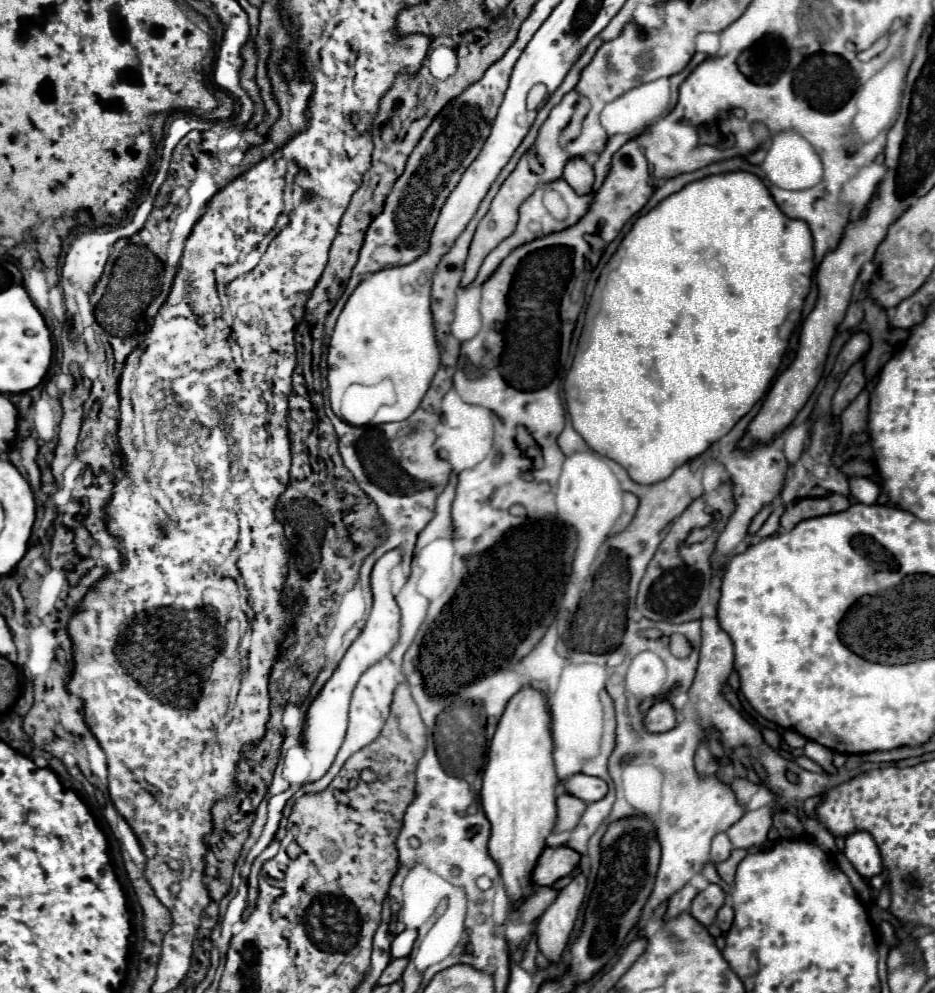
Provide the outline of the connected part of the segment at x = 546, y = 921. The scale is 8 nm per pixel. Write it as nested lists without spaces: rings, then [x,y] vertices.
[[[583,874],[575,876],[557,896],[557,900],[537,920],[539,950],[549,962],[559,962],[561,954],[571,938],[579,908],[585,898],[587,880]]]

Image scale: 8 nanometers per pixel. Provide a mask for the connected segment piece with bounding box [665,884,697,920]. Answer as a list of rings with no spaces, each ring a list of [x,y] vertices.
[[[685,884],[685,888],[681,888],[681,892],[675,892],[669,900],[669,908],[665,914],[665,920],[675,918],[677,914],[685,912],[691,906],[691,900],[697,896],[697,888],[693,888],[691,884]]]

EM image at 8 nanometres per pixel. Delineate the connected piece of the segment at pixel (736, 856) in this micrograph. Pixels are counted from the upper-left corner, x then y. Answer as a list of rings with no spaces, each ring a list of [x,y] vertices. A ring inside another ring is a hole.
[[[733,850],[731,856],[729,856],[725,862],[719,862],[719,864],[717,864],[717,872],[719,872],[719,876],[721,876],[729,886],[733,886],[737,864],[739,864],[745,856],[747,856],[747,850]]]

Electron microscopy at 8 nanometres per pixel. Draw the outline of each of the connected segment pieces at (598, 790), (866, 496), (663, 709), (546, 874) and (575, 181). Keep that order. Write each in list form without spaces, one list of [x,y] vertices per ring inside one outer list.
[[[575,774],[563,782],[565,790],[583,802],[597,802],[607,794],[607,782],[587,774]]]
[[[851,478],[849,480],[851,496],[861,504],[875,504],[879,498],[879,486],[869,478]]]
[[[661,700],[651,706],[651,710],[645,716],[645,728],[649,732],[667,732],[675,728],[677,718],[675,718],[675,708],[669,704],[669,700]]]
[[[557,846],[557,848],[545,848],[535,870],[533,870],[533,882],[537,886],[551,886],[559,878],[567,876],[581,860],[581,854],[571,850],[569,846]]]
[[[573,158],[567,162],[563,170],[563,178],[577,194],[589,194],[593,186],[593,168],[583,158]]]

